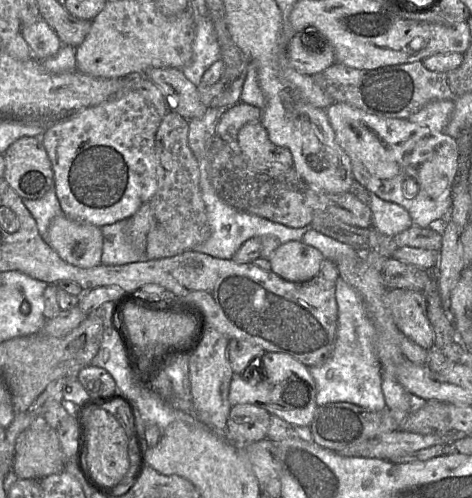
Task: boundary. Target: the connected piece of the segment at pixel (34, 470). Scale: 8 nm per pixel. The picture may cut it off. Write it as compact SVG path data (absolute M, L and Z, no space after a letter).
M43 419L35 420L16 438L12 471L18 479L42 478L57 474L65 469L68 460L61 450L56 430Z

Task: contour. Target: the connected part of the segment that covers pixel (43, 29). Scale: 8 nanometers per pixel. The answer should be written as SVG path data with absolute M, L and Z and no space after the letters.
M44 19L21 26L20 34L30 48L32 58L38 61L54 56L62 46L59 37Z

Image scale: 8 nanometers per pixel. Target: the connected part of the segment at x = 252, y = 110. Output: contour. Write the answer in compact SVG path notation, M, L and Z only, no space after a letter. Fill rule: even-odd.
M238 102L231 106L220 118L215 135L225 142L238 142L240 129L248 124L259 122L262 116L260 108Z

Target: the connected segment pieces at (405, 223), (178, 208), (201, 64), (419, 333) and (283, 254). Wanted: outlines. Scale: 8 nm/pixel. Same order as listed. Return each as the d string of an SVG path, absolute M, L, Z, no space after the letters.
M371 192L368 206L372 212L373 227L386 237L393 237L414 225L405 208L382 200Z
M169 111L163 118L155 138L158 186L150 199L152 225L147 237L148 260L170 258L194 251L211 234L206 208L200 190L198 160L188 145L189 122Z
M209 15L204 16L196 23L193 58L191 63L183 68L183 72L186 78L197 87L204 73L220 59L220 46L213 22Z
M392 289L385 293L385 303L401 333L423 349L434 346L434 332L427 318L426 298L418 291Z
M301 241L280 245L269 258L271 271L282 279L302 283L314 278L320 271L322 253Z

